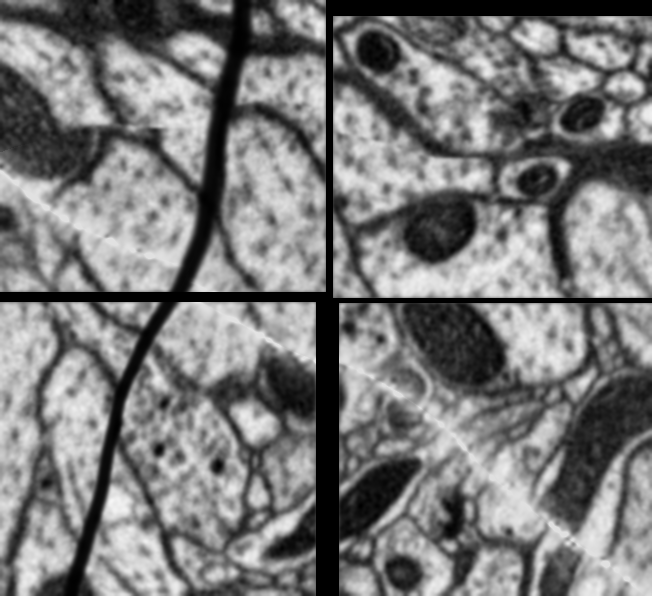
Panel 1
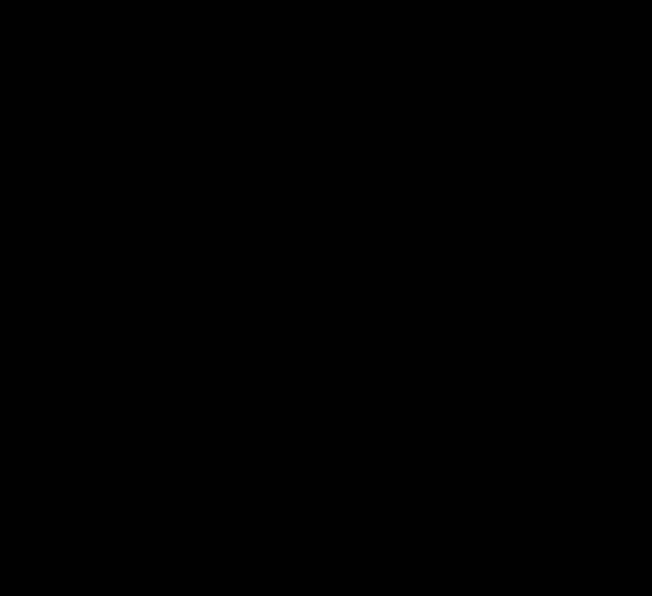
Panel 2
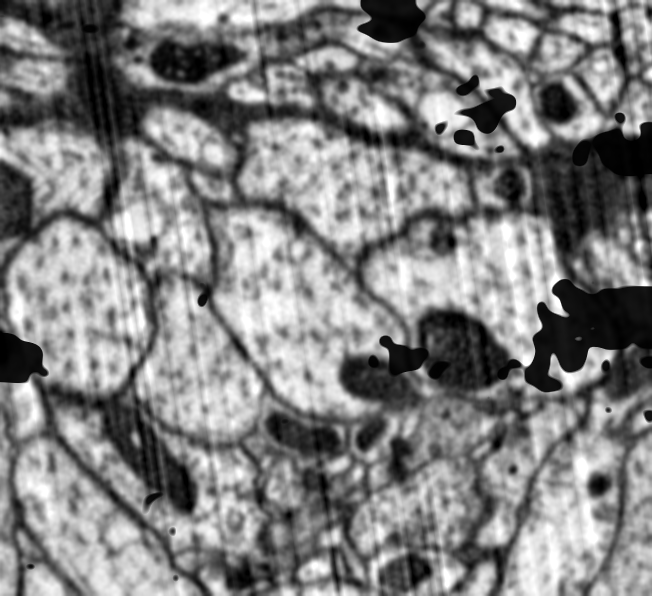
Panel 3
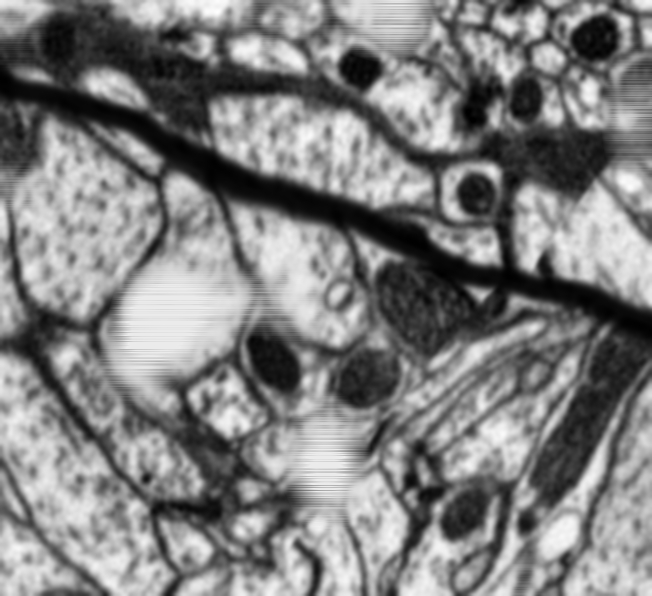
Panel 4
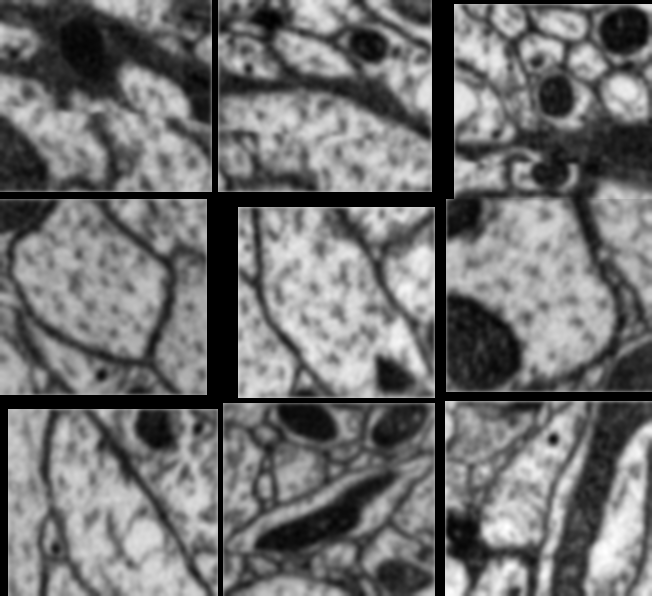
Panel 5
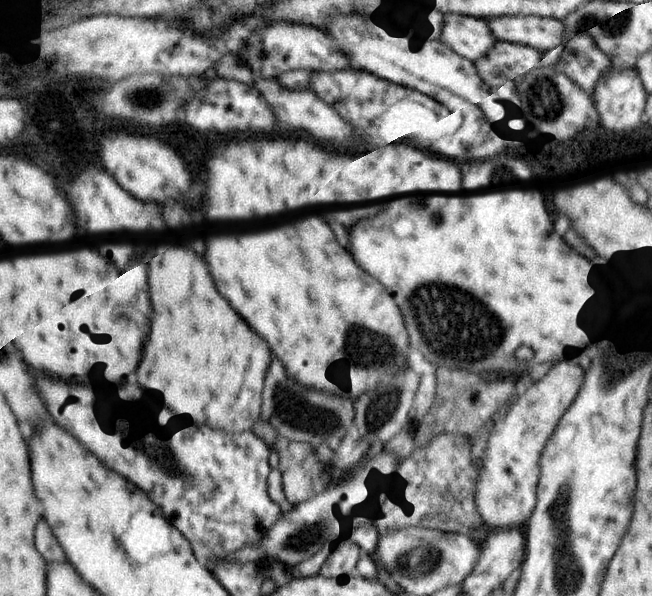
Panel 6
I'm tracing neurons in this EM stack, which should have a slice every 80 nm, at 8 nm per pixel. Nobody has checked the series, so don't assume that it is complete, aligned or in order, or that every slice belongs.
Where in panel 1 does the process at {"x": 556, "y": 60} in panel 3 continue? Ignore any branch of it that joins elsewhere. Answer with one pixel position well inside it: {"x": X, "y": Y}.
{"x": 567, "y": 80}

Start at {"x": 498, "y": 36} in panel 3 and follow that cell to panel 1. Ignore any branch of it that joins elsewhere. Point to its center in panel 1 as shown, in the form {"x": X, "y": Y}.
{"x": 541, "y": 39}

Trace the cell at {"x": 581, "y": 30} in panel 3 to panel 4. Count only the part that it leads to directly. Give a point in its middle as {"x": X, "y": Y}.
{"x": 524, "y": 22}

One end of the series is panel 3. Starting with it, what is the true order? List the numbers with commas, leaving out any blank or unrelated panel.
3, 6, 5, 1, 4

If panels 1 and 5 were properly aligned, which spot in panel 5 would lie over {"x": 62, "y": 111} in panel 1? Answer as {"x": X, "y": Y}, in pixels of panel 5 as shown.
{"x": 46, "y": 148}

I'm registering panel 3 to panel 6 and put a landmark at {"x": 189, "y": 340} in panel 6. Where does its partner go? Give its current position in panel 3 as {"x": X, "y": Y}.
{"x": 186, "y": 351}

